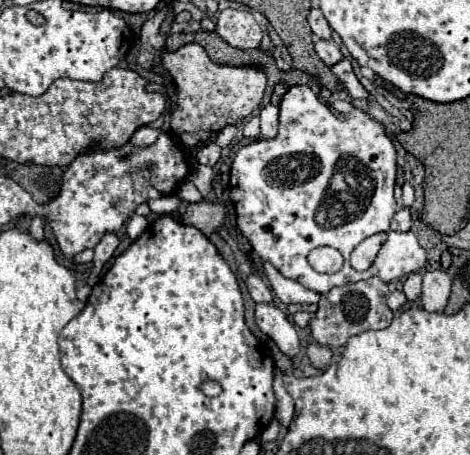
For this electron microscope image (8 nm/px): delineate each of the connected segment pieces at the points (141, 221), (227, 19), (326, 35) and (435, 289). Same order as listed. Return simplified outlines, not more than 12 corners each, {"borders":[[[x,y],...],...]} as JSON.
{"borders":[[[135,214],[127,224],[127,234],[137,240],[147,228],[147,218]],[[221,10],[217,34],[233,48],[259,48],[251,12]],[[311,8],[307,20],[317,38],[329,40],[333,30],[319,8]],[[445,270],[423,274],[423,308],[443,312],[453,278]]]}

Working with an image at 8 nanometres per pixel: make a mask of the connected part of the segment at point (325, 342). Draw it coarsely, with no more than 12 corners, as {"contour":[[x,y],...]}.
{"contour":[[377,276],[321,294],[309,324],[321,346],[387,328],[389,288]]}

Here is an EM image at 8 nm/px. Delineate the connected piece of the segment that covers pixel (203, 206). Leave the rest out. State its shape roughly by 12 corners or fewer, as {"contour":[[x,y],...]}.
{"contour":[[189,204],[183,224],[209,238],[225,224],[221,204]]}

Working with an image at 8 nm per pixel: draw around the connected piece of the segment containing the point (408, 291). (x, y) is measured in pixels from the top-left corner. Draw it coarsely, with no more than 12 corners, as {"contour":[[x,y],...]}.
{"contour":[[411,274],[403,284],[407,300],[421,294],[421,274]]}

